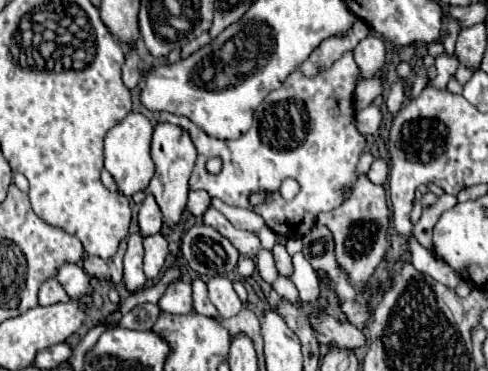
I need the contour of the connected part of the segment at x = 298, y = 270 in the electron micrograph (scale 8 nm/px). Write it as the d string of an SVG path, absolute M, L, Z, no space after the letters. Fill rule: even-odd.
M301 253L293 257L293 267L295 267L295 273L291 275L291 281L301 293L305 293L305 301L317 303L319 301L319 279L317 279L315 269Z

